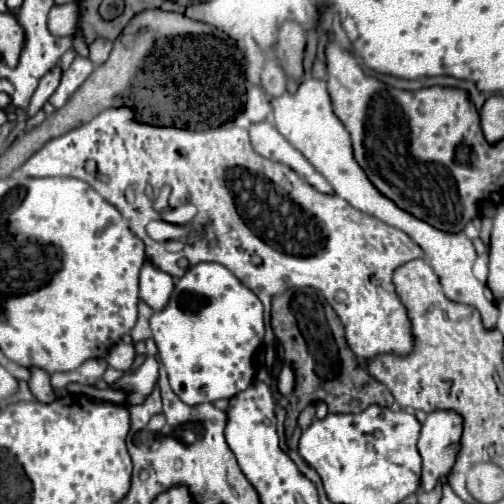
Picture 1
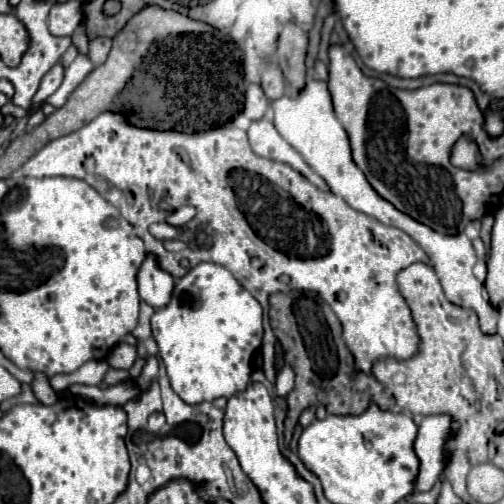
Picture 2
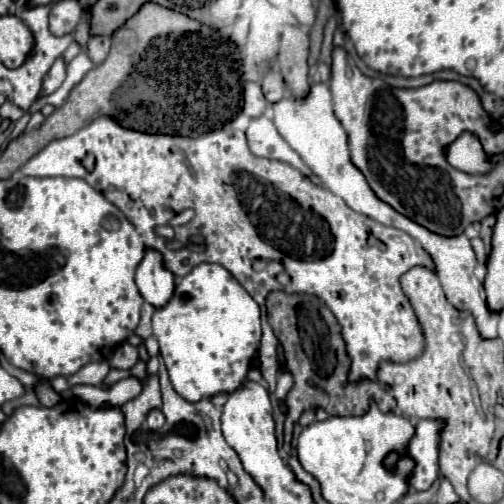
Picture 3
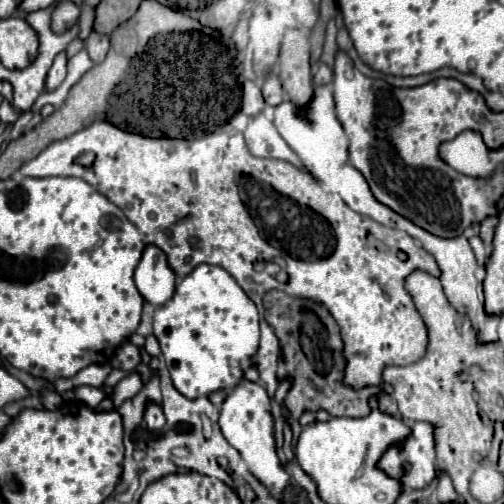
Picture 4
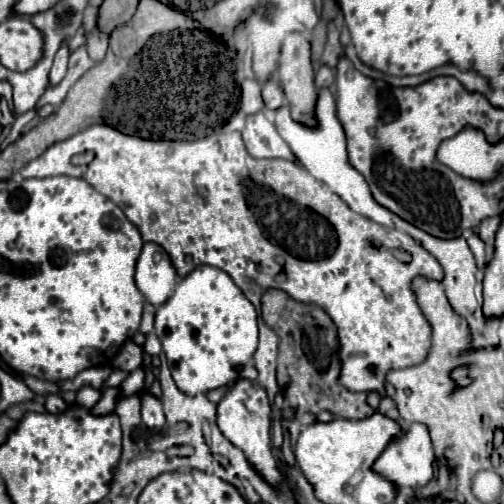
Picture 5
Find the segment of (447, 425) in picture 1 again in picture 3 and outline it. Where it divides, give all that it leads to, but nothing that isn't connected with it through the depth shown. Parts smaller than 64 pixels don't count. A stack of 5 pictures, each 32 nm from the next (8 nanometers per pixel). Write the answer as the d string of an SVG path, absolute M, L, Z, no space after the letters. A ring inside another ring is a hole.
M420 420L416 424L416 434L410 442L410 456L416 460L418 468L410 478L409 490L428 490L438 478L438 450L442 430L444 420Z

